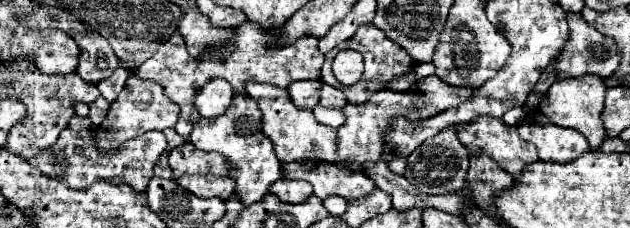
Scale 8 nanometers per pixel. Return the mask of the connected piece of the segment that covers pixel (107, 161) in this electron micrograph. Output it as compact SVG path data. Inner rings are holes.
M73 115L69 119L67 127L61 131L57 143L53 147L41 149L35 157L29 159L29 163L33 167L37 167L45 177L63 181L71 189L87 189L95 181L109 181L113 185L129 183L135 191L145 191L147 183L153 177L153 167L155 167L159 155L167 147L165 135L161 131L149 131L149 133L125 143L125 147L119 147L117 151L113 151L113 155L101 155L93 143L95 129L97 127L91 123L89 117Z

